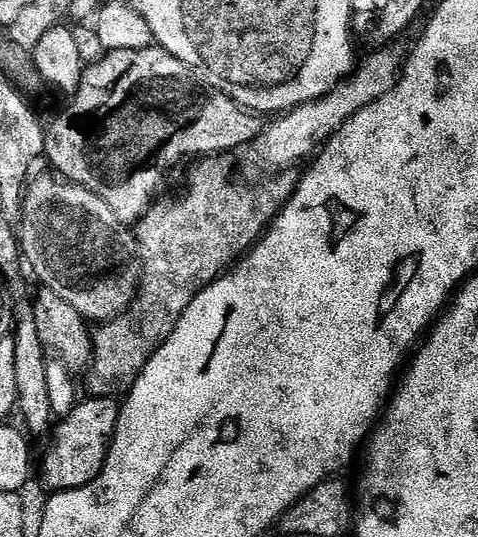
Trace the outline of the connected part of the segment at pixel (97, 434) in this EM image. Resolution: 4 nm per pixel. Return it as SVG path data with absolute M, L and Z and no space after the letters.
M90 397L87 400L87 403L75 403L72 413L65 415L49 436L50 448L42 459L42 483L47 487L47 492L80 489L93 481L104 469L106 458L110 455L110 445L116 434L120 403L114 397Z

